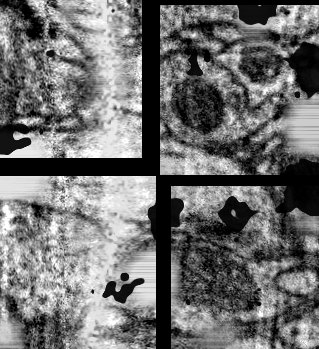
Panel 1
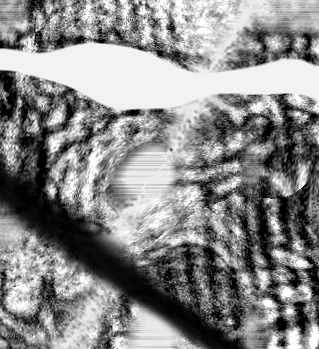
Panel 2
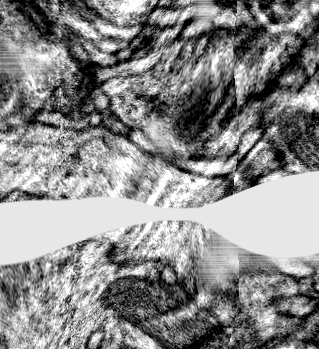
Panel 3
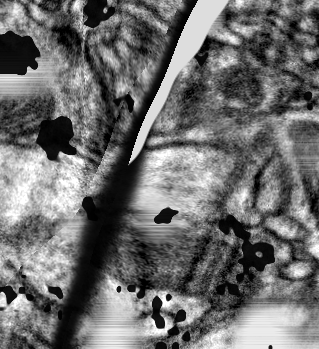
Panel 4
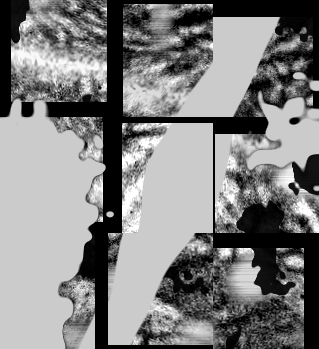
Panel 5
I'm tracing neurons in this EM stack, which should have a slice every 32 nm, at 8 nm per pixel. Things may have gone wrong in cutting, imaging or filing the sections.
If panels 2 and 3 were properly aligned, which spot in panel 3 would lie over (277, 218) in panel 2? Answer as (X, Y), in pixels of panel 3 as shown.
(273, 150)

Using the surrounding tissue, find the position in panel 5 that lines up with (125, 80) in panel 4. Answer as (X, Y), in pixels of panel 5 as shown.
(87, 42)

